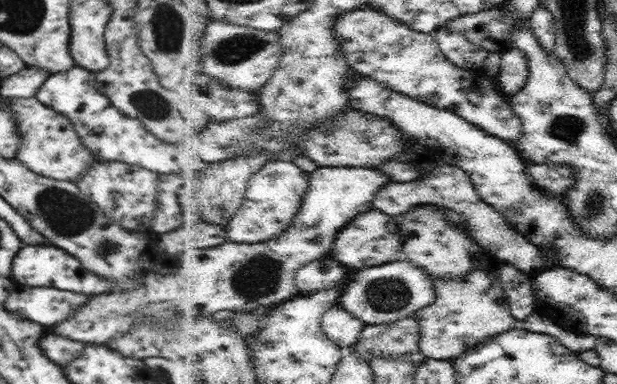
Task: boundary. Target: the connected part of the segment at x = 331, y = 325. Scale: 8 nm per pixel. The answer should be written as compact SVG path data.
M342 304L331 308L324 318L327 334L346 351L357 346L367 325L362 318L355 316Z

